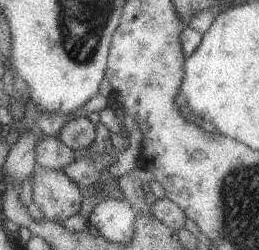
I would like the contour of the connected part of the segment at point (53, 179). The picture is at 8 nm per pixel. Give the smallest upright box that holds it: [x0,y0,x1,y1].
[30,167,83,222]

